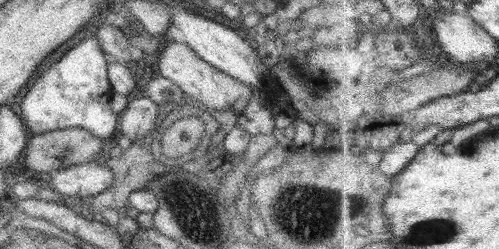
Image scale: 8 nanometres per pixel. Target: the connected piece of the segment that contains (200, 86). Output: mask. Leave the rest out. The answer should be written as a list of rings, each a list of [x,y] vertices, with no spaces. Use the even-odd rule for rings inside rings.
[[[172,41],[161,50],[157,59],[159,74],[179,87],[187,97],[187,103],[202,102],[209,110],[227,110],[239,98],[247,99],[253,95],[251,89],[245,83],[233,79],[232,76],[213,68],[207,62],[201,60],[187,45]]]

